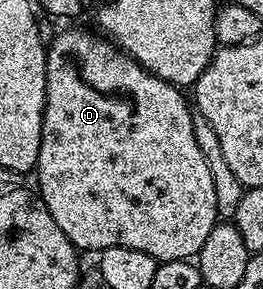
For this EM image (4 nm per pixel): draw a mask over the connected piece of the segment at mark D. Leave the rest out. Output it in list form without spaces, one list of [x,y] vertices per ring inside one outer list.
[[[64,31],[46,47],[46,105],[42,117],[42,145],[38,149],[38,161],[34,172],[39,197],[46,205],[46,209],[50,209],[50,217],[58,221],[58,229],[66,233],[66,237],[77,252],[99,253],[111,247],[125,247],[138,249],[138,253],[154,257],[157,263],[199,256],[206,237],[210,237],[210,229],[217,225],[218,216],[214,197],[214,177],[210,177],[210,165],[206,165],[206,157],[202,157],[198,141],[194,141],[193,108],[189,100],[188,103],[184,100],[185,92],[181,88],[162,81],[157,75],[151,75],[141,63],[135,63],[103,34],[92,31]]]

